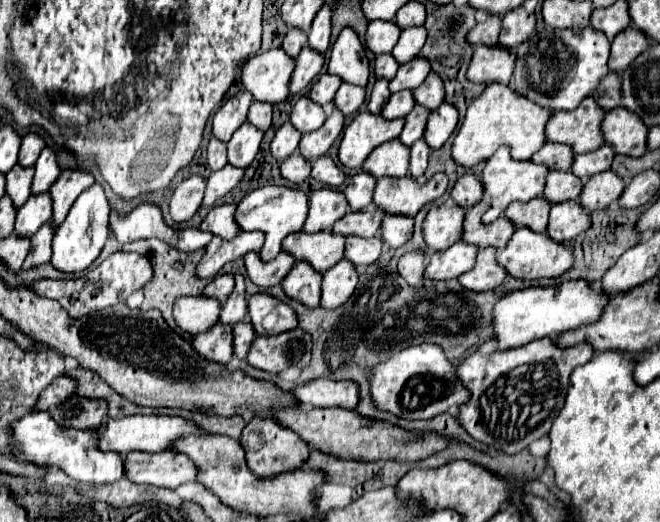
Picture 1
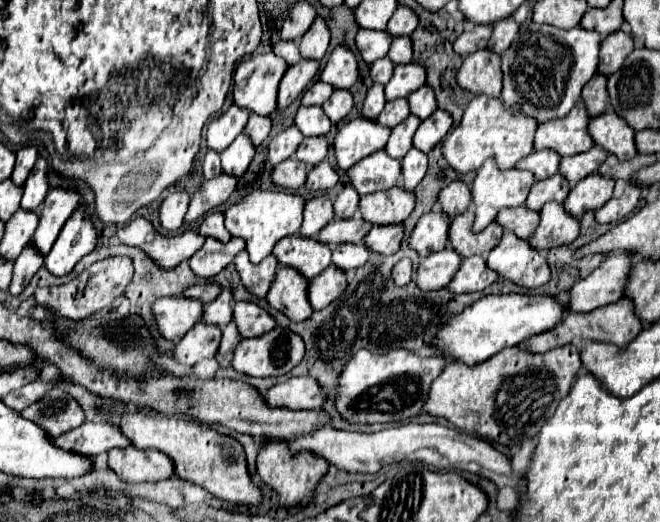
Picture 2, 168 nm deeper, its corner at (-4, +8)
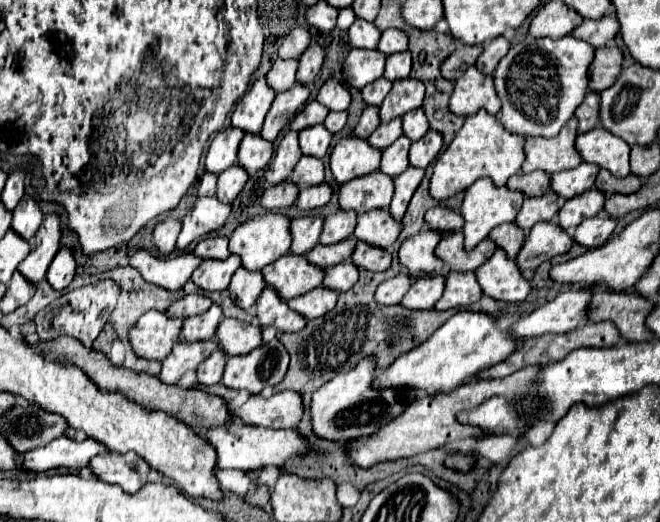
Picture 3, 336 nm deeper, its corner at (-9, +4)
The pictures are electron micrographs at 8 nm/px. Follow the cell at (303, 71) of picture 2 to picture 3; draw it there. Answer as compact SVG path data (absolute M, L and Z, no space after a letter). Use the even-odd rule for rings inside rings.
M295 84L291 90L275 96L273 106L267 112L267 118L263 122L259 136L263 140L273 142L277 138L277 134L281 132L281 128L287 126L289 120L295 116L295 112L299 108L303 108L307 98L309 98L309 88L303 86L303 84Z

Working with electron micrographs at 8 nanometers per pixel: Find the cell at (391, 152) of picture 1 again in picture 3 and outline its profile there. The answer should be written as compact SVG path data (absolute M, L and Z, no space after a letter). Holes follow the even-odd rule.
M373 172L371 176L355 178L347 184L343 184L337 192L339 208L349 212L369 212L377 208L387 208L393 196L393 178L383 176L381 172Z

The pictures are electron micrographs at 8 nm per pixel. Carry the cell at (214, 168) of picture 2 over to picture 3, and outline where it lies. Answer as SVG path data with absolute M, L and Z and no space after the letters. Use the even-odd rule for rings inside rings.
M203 174L201 182L199 182L197 196L215 196L215 184L217 184L217 178L215 178L215 176Z

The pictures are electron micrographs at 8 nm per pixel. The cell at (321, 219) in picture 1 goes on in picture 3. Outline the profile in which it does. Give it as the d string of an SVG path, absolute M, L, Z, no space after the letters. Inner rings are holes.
M305 216L305 218L295 218L291 220L289 232L291 232L291 254L303 256L315 244L319 242L319 232L323 228L323 218L321 216Z

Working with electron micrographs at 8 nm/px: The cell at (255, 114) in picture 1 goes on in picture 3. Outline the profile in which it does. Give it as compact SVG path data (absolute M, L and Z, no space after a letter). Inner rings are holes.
M245 134L241 140L241 146L239 146L237 162L249 176L253 176L269 164L271 156L273 156L273 144L271 142L259 140L259 136L247 136Z

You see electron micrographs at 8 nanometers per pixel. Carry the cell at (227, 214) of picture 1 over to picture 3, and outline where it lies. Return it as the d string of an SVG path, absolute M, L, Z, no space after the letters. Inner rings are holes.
M225 236L205 238L205 240L201 240L201 242L195 246L193 254L199 256L201 260L227 260L227 258L229 258L227 238L225 238Z

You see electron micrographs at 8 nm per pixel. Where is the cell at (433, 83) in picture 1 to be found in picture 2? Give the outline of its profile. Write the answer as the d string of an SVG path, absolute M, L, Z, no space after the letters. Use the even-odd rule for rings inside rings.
M428 84L420 86L418 90L414 90L408 96L408 102L410 102L410 112L416 114L420 120L426 120L438 108L436 96L434 96L434 88L428 86Z

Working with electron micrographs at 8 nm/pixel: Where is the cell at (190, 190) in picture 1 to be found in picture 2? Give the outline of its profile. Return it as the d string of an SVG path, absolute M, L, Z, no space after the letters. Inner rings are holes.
M178 190L170 194L160 206L160 222L166 230L178 230L184 222L186 208L190 204L190 194L186 190Z

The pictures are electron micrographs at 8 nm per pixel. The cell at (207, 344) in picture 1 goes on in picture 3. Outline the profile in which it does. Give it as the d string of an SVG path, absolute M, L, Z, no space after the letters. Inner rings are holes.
M215 340L193 342L193 344L177 342L171 354L161 362L159 380L163 384L177 384L187 370L197 370L199 364L215 350L217 350Z

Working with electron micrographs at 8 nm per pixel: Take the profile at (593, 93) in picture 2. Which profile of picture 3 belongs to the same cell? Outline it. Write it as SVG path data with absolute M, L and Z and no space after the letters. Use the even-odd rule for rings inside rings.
M587 92L583 104L575 112L575 118L579 120L577 134L583 134L583 132L593 130L599 124L599 94Z

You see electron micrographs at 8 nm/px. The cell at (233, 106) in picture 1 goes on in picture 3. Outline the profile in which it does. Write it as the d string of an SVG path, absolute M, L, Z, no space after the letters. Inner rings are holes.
M225 128L221 130L215 140L211 142L207 156L205 156L205 172L219 176L233 164L237 164L237 148L245 132L239 132L237 128Z

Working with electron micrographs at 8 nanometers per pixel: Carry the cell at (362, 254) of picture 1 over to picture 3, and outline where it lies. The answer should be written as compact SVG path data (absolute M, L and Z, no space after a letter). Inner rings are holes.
M343 262L325 272L321 286L335 292L347 292L357 278L359 278L359 270L351 262Z

